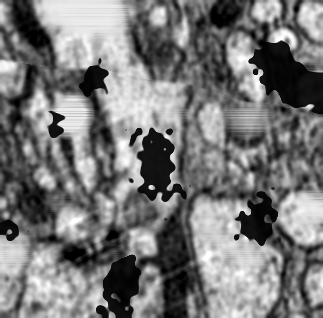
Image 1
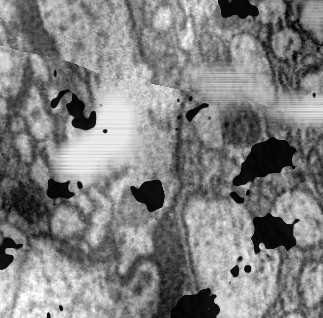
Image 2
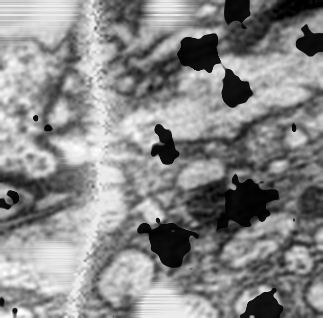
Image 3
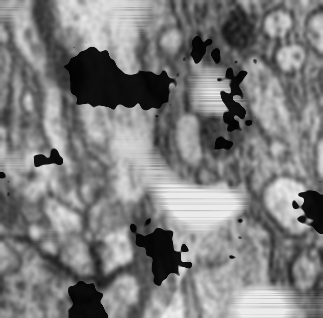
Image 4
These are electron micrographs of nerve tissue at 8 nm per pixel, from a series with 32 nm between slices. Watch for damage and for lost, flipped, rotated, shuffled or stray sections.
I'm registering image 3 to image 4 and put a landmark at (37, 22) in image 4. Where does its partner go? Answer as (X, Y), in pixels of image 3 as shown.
(287, 3)

